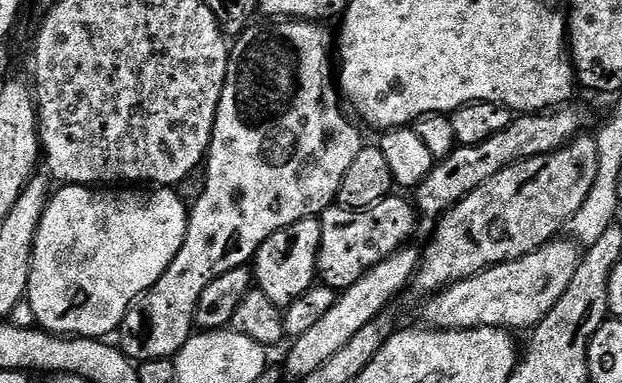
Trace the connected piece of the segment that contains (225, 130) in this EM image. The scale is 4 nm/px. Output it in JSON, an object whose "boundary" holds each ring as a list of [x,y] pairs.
{"boundary":[[[276,19],[271,23],[264,24],[268,25],[256,23],[245,29],[235,38],[236,45],[234,41],[231,46],[226,83],[222,87],[222,99],[218,103],[218,115],[212,132],[212,145],[208,149],[206,168],[203,170],[203,173],[205,172],[204,190],[201,191],[196,205],[194,201],[191,206],[186,243],[182,243],[182,251],[178,251],[178,255],[174,255],[174,263],[170,263],[170,267],[161,275],[158,283],[154,283],[141,297],[136,298],[136,304],[128,308],[128,313],[120,324],[118,330],[120,350],[137,363],[150,359],[162,359],[163,357],[175,358],[181,347],[194,336],[198,299],[202,299],[202,291],[206,291],[206,287],[211,281],[218,279],[218,275],[222,275],[226,271],[247,266],[255,258],[258,247],[262,247],[262,243],[266,243],[266,239],[270,239],[270,235],[274,235],[307,217],[320,217],[324,210],[331,209],[340,196],[342,179],[350,168],[350,163],[354,163],[358,151],[363,149],[366,144],[365,138],[360,138],[361,126],[359,124],[356,126],[340,110],[340,105],[342,106],[341,94],[338,92],[333,78],[332,81],[328,78],[328,33],[323,29],[325,26],[307,19]]]}

